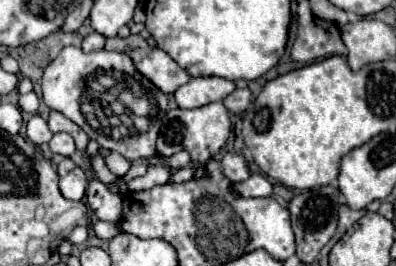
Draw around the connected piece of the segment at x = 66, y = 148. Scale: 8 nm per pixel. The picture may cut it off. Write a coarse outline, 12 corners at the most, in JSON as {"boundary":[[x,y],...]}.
{"boundary":[[54,134],[48,142],[52,154],[72,156],[74,140],[68,134]]}

